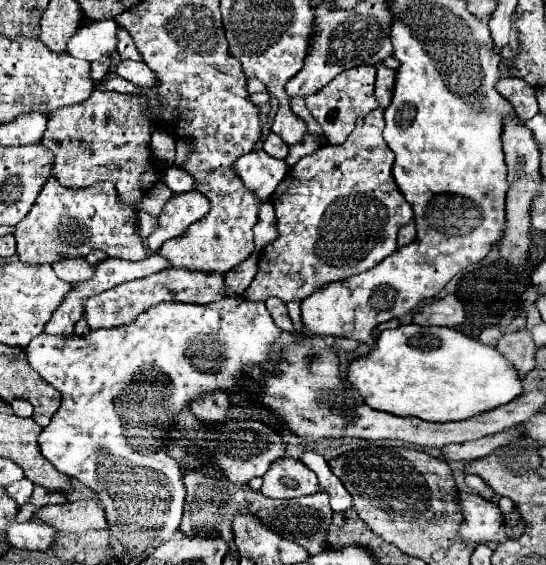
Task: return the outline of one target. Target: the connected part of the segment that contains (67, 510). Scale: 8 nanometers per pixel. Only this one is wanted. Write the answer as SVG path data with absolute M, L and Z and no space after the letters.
M68 501L62 505L48 505L36 511L34 523L46 523L60 531L88 531L108 529L104 509L96 501Z

